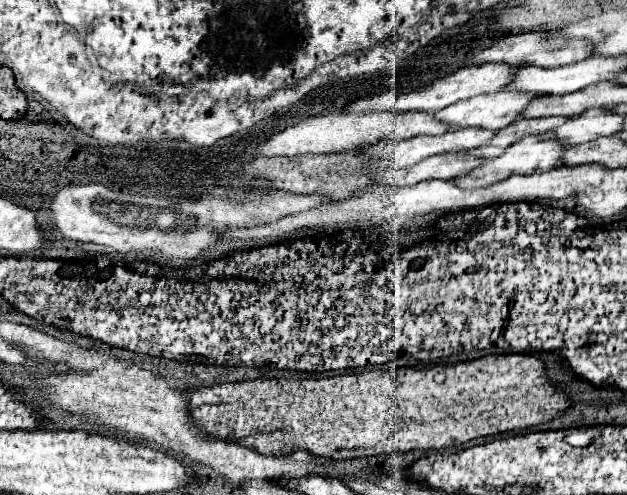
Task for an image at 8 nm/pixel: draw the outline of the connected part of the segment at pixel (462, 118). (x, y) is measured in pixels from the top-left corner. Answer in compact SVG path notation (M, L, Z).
M499 91L493 95L469 97L439 109L435 113L435 119L449 127L481 127L497 131L503 125L515 121L519 117L519 111L529 103L529 99L537 95L539 93Z

